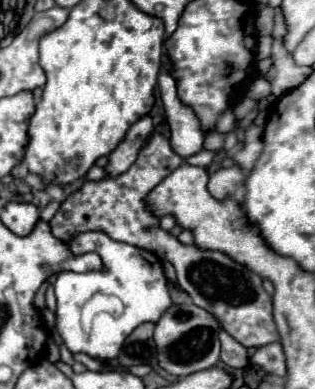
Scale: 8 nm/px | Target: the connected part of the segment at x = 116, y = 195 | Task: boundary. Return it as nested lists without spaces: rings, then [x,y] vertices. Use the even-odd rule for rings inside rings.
[[[159,132],[153,134],[149,144],[139,150],[137,160],[127,172],[109,180],[85,182],[81,190],[73,192],[61,204],[59,212],[49,222],[53,236],[63,242],[69,242],[81,232],[103,230],[117,242],[127,242],[151,250],[175,266],[179,286],[191,296],[193,304],[215,314],[221,320],[223,330],[229,332],[245,348],[265,346],[279,340],[279,332],[273,326],[271,296],[263,290],[261,278],[257,274],[249,272],[247,268],[241,268],[237,262],[233,262],[221,252],[203,252],[195,246],[183,246],[169,232],[161,230],[157,226],[159,220],[151,212],[147,212],[143,204],[145,194],[181,164],[183,158],[179,158],[171,150],[169,140],[163,138]]]

